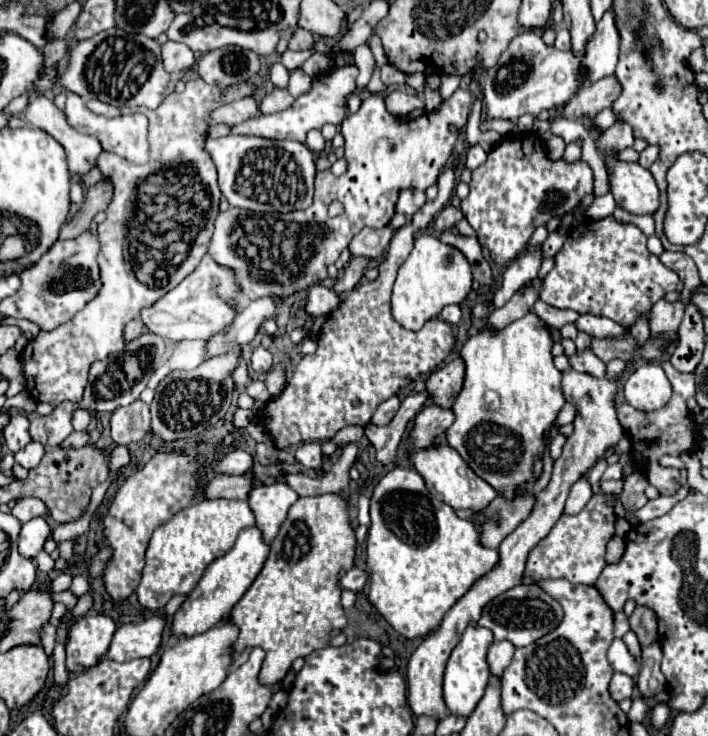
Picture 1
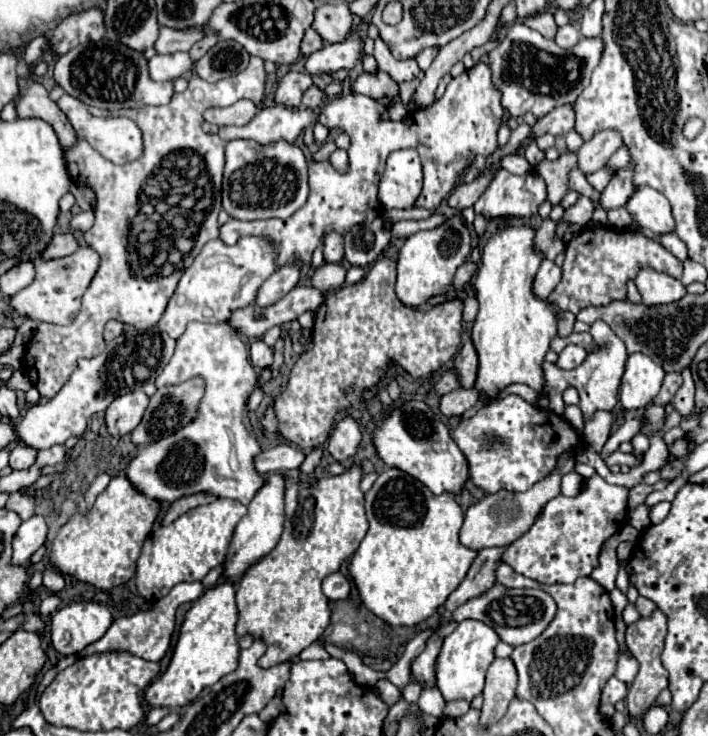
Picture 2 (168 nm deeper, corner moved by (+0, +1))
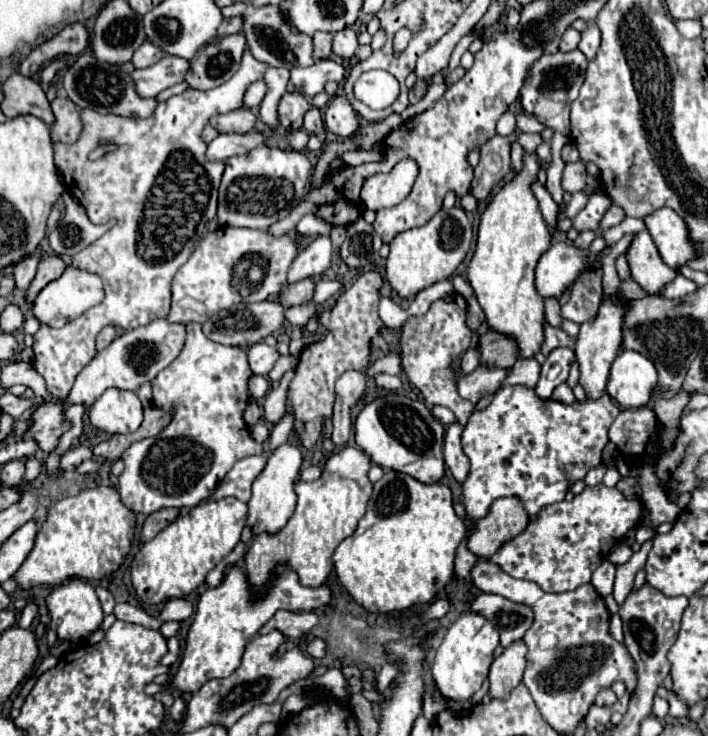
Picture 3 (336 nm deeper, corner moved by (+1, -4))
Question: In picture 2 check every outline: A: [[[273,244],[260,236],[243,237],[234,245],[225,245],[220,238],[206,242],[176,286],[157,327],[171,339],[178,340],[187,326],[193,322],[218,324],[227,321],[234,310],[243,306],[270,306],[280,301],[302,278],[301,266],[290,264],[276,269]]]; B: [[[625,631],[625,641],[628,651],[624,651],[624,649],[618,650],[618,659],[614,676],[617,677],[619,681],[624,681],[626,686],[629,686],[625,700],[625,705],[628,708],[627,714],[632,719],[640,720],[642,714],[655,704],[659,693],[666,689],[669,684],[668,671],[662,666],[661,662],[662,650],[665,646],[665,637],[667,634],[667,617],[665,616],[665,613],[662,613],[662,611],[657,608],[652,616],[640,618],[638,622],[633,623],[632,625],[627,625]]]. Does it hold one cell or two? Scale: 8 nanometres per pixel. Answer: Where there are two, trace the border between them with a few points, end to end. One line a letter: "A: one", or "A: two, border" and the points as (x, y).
A: two, border (277, 270), (257, 290), (254, 303)
B: two, border (629, 649), (629, 652), (638, 664), (638, 670), (630, 686)

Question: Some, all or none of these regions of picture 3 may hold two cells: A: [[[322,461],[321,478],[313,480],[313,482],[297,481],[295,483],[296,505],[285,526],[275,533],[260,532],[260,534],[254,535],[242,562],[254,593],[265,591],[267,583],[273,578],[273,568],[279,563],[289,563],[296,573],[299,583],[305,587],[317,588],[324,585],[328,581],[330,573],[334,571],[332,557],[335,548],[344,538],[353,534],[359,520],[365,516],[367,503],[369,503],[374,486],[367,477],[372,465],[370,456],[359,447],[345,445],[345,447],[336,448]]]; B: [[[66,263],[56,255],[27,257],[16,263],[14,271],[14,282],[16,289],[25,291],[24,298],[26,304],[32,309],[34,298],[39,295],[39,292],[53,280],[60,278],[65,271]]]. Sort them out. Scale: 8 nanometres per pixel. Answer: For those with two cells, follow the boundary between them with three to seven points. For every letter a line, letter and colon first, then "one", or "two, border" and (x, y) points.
A: one
B: two, border (39, 258), (36, 273), (26, 291)

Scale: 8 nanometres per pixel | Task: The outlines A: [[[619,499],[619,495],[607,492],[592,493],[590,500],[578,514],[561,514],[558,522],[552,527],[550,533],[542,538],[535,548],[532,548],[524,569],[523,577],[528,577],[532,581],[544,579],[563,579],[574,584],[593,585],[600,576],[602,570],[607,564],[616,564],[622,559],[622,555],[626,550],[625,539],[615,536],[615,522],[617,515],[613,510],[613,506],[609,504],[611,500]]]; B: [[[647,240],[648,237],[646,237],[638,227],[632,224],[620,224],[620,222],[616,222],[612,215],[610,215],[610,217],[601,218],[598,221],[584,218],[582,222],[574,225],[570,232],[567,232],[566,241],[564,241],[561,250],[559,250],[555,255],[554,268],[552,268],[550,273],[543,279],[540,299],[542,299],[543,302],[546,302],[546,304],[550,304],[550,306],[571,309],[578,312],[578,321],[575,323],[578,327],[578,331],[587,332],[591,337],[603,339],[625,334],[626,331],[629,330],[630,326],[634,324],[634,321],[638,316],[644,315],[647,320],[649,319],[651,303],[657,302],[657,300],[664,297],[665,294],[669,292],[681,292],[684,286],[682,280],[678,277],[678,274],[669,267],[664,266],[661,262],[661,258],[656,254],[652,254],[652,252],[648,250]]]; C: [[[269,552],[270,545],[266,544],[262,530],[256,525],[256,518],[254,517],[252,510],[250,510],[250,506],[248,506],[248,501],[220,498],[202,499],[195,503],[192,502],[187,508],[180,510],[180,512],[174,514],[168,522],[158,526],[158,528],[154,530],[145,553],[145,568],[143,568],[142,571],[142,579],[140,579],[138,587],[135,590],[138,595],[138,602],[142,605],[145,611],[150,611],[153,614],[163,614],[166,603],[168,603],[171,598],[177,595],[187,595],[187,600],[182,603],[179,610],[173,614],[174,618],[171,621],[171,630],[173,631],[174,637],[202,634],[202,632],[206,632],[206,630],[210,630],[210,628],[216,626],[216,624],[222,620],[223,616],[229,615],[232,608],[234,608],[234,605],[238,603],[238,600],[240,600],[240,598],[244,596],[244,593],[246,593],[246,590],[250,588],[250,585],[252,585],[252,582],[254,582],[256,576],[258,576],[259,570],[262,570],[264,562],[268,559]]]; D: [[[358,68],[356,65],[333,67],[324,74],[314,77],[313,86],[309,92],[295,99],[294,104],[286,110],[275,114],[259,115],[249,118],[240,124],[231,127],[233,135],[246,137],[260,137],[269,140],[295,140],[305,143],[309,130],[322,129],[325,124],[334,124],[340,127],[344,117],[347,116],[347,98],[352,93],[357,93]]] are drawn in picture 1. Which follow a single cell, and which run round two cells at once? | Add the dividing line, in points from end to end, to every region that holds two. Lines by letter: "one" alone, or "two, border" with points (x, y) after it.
A: two, border (614, 536), (605, 546), (604, 558), (607, 563)
B: two, border (579, 315), (581, 313), (591, 313), (604, 316), (619, 323), (627, 330)
C: two, border (255, 525), (244, 527), (237, 534), (235, 542), (204, 569), (197, 584), (188, 595)
D: one

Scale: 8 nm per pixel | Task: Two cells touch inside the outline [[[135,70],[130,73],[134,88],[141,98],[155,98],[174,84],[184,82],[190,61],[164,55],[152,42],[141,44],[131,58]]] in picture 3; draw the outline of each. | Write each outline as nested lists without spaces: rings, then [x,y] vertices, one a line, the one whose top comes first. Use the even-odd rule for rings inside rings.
[[[145,41],[141,44],[131,58],[131,62],[135,69],[147,68],[153,66],[156,62],[160,61],[164,57],[164,51],[160,50],[160,47],[155,46],[152,42]]]
[[[164,55],[153,66],[135,69],[130,73],[130,76],[139,97],[155,98],[163,90],[184,82],[189,65],[190,61],[183,58]]]

